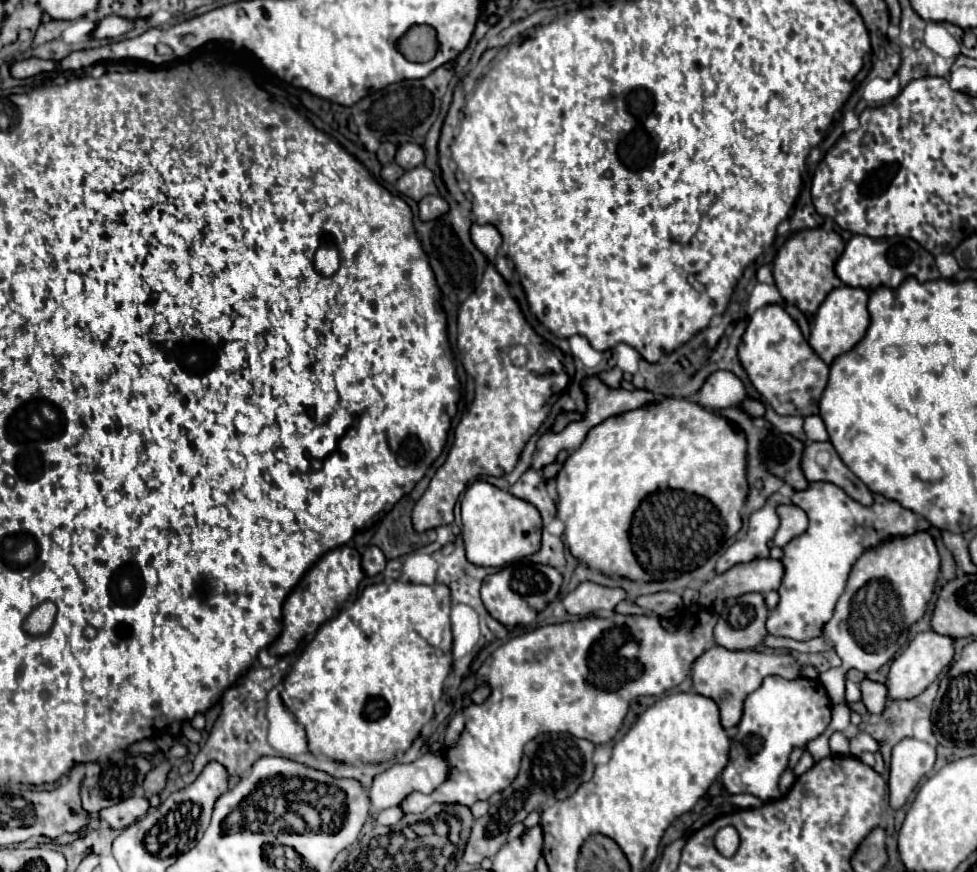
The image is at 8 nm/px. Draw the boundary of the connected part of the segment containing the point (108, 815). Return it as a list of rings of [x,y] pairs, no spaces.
[[[133,796],[127,798],[125,802],[119,802],[117,806],[109,806],[105,810],[101,810],[99,818],[103,822],[109,824],[109,828],[113,830],[123,830],[127,826],[131,826],[133,822],[137,822],[139,818],[143,818],[149,810],[149,802],[143,796]]]

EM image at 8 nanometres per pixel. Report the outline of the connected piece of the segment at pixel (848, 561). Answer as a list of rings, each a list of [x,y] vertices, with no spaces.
[[[809,482],[805,490],[799,490],[799,504],[809,518],[809,528],[783,546],[781,562],[785,576],[779,586],[781,600],[767,620],[769,634],[797,642],[823,636],[823,628],[833,618],[835,604],[845,590],[851,566],[865,550],[877,546],[879,542],[887,542],[887,538],[891,540],[897,536],[911,536],[915,532],[929,532],[933,538],[941,536],[941,532],[925,518],[905,510],[897,500],[883,502],[885,496],[873,496],[875,502],[871,508],[867,508],[851,500],[839,486],[831,482]]]

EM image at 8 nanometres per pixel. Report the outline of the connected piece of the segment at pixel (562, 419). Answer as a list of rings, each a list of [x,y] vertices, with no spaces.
[[[563,412],[563,414],[557,416],[557,420],[555,420],[555,424],[553,424],[553,430],[563,430],[567,424],[579,422],[581,418],[583,418],[583,416],[581,416],[579,412]]]

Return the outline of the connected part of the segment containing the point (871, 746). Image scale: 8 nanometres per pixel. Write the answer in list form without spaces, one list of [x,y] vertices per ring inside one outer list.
[[[859,732],[855,738],[851,738],[851,756],[859,756],[861,752],[875,752],[877,748],[879,744],[867,732]]]

